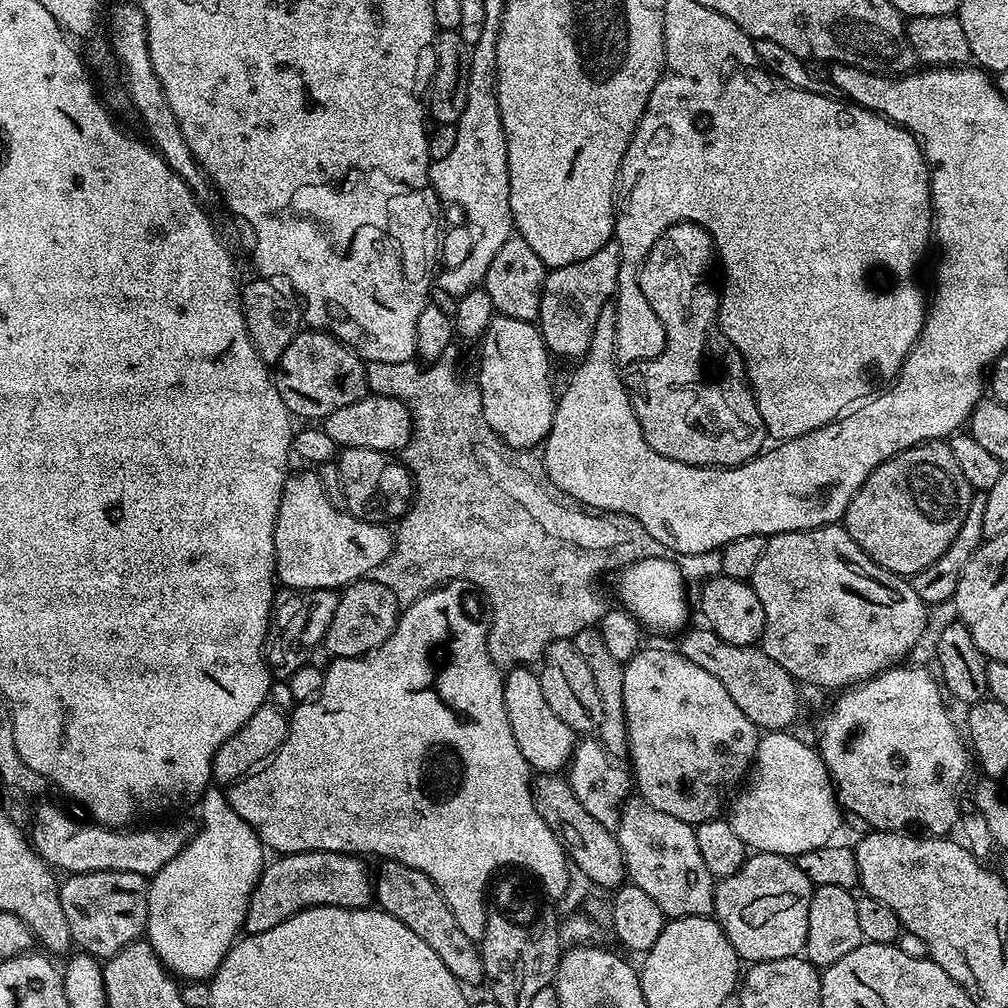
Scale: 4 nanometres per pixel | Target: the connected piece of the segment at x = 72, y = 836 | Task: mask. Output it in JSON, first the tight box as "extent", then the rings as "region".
{"extent":[30,804,190,878],"region":[[[43,804],[35,809],[36,833],[31,833],[30,843],[49,866],[61,873],[64,871],[64,874],[133,872],[151,878],[170,862],[170,858],[174,858],[174,854],[181,852],[190,839],[190,832],[184,828],[148,828],[145,832],[113,830],[87,819],[75,820],[56,804]]]}

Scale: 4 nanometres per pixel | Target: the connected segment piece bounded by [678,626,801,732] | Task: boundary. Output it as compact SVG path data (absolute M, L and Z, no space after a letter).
M707 626L691 628L679 637L680 655L694 662L694 666L710 670L710 674L714 674L714 678L718 678L718 682L722 682L722 686L730 690L730 698L734 698L738 710L742 710L742 714L746 714L746 718L750 718L757 729L782 732L793 727L791 724L800 712L801 689L789 672L782 670L782 666L778 666L778 662L774 662L774 658L767 656L759 646L734 646L727 644L717 632Z

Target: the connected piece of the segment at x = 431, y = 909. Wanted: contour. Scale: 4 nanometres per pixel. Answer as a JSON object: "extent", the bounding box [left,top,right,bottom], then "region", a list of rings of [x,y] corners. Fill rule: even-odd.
{"extent":[374,860,484,985],"region":[[[393,860],[383,861],[374,878],[374,898],[381,911],[398,918],[416,937],[422,938],[432,953],[437,954],[441,967],[447,969],[461,985],[480,985],[484,980],[484,963],[481,960],[479,945],[459,929],[446,900],[442,897],[434,882],[414,870],[413,867],[402,866]]]}

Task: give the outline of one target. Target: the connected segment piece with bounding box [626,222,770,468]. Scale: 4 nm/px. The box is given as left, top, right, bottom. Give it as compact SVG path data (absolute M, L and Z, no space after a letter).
M690 222L671 224L671 226L660 235L658 242L654 242L654 246L648 251L648 257L646 257L643 264L640 265L640 285L642 286L642 294L646 294L646 302L650 302L650 306L654 306L654 314L658 314L658 318L664 327L664 349L662 350L662 354L658 354L654 359L643 360L629 367L626 372L626 387L628 390L628 397L632 403L632 409L638 418L638 426L642 426L642 434L646 438L646 442L650 442L650 446L654 450L658 450L658 454L662 454L666 458L674 458L674 462L697 464L703 468L736 468L739 464L744 464L748 460L753 460L755 456L759 456L761 452L765 451L770 437L767 430L764 428L764 423L760 416L753 415L751 417L752 428L744 421L744 412L751 413L753 411L754 401L749 385L741 379L741 369L739 367L736 369L735 366L732 365L732 360L735 361L737 359L736 347L725 338L724 331L720 329L720 321L718 319L720 293L717 285L712 285L712 264L714 268L714 245L712 242L712 235L700 224L691 224Z

